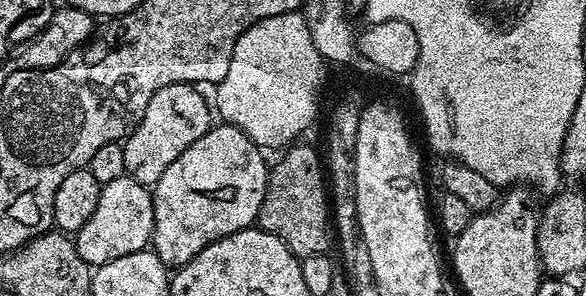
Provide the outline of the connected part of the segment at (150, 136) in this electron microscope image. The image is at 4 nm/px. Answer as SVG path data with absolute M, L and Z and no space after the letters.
M182 82L181 84L169 84L157 92L149 100L145 108L145 116L136 124L134 130L127 135L122 143L125 152L126 177L137 180L142 186L154 187L157 180L161 180L161 172L189 148L213 125L213 110L203 99L202 89L194 85Z

